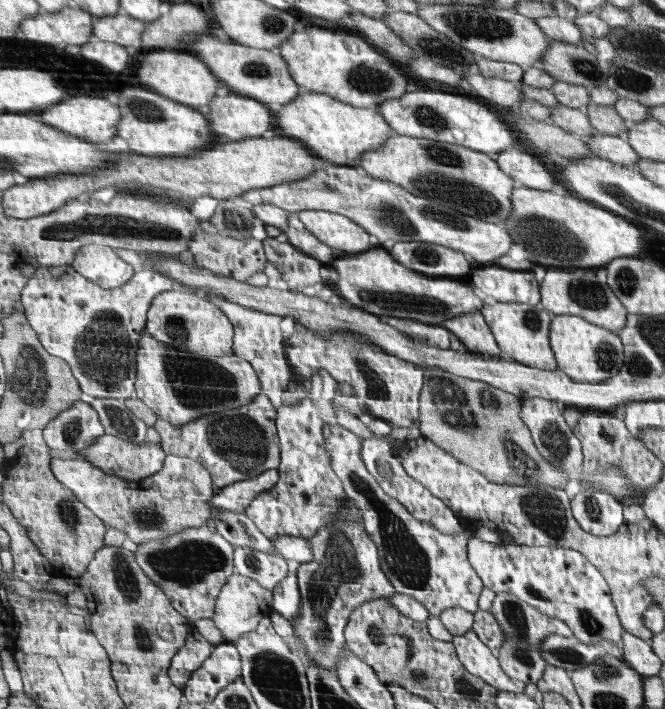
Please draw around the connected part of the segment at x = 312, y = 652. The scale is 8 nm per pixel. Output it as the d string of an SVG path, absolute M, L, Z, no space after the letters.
M346 504L339 513L339 521L319 529L314 537L281 536L273 540L275 548L286 560L302 564L298 568L299 588L303 594L303 610L293 617L295 634L303 640L307 656L321 668L337 672L339 658L347 652L346 628L355 609L370 600L390 598L397 594L395 585L383 571L379 547L365 530L357 506Z

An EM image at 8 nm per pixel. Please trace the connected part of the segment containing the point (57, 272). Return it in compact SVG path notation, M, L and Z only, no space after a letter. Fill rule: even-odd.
M71 265L44 267L38 269L28 279L23 289L22 303L30 325L37 331L39 340L52 355L63 360L75 372L75 378L83 387L87 398L128 399L138 396L136 382L138 377L139 341L146 332L148 312L161 293L170 290L191 290L179 284L175 278L152 269L140 270L127 282L127 286L105 290L91 279L85 278Z

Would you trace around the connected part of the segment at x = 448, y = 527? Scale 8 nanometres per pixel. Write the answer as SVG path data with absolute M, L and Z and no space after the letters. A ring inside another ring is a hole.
M377 437L373 440L363 440L363 463L366 464L368 470L371 470L371 474L375 474L375 478L379 478L383 491L401 502L407 511L415 515L415 518L431 523L443 534L457 535L465 532L465 527L458 515L441 498L434 496L423 483L406 472L402 460L397 457L394 450L389 448L385 440Z

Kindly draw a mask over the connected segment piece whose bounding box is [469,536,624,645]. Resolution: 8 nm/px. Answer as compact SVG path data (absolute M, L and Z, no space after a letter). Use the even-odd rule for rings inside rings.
M473 536L469 542L470 562L483 580L484 586L499 593L511 593L527 601L551 618L567 622L574 636L581 642L598 645L601 640L616 642L623 638L623 624L617 612L617 606L611 596L611 586L586 556L579 551L568 548L549 546L525 546L511 542L501 546L495 542L485 542Z

